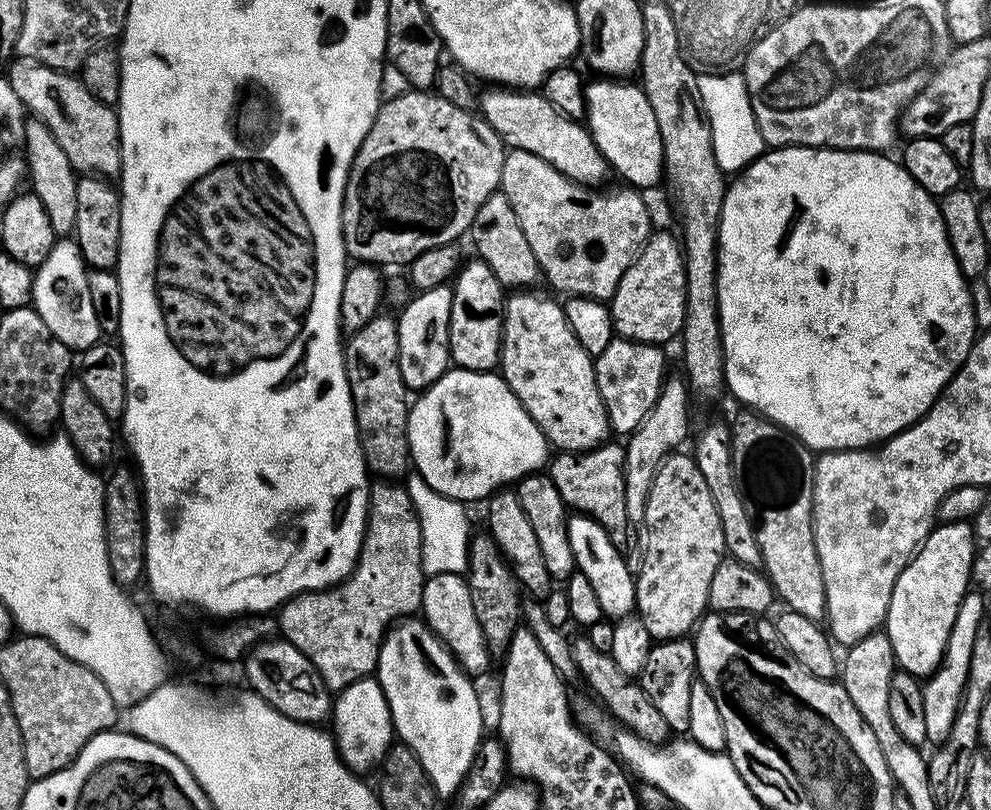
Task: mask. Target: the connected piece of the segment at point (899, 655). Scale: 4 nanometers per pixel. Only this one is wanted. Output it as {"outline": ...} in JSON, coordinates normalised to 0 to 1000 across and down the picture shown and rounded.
{"outline":[[[953,647],[941,651],[932,670],[924,678],[923,686],[906,709],[902,719],[902,728],[896,748],[894,779],[900,794],[900,809],[903,819],[911,828],[925,837],[935,837],[948,825],[953,815],[953,804],[959,788],[959,778],[963,773],[963,763],[967,760],[967,748],[978,732],[981,691],[983,688],[983,652],[977,647]]]}

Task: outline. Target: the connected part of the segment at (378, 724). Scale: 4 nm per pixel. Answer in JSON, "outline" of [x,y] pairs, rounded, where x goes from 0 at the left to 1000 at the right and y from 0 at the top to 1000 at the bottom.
{"outline":[[[368,837],[359,840],[352,844],[338,860],[337,878],[334,880],[333,889],[339,893],[339,904],[337,902],[337,912],[339,916],[339,927],[343,931],[343,937],[360,956],[367,956],[370,948],[375,948],[386,940],[394,920],[398,914],[398,900],[396,896],[396,886],[392,875],[392,869],[387,862],[386,853],[378,838]]]}

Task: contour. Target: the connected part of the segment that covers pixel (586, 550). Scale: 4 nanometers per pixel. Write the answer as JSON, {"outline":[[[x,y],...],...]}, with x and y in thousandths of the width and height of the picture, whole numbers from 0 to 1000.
{"outline":[[[588,635],[578,638],[571,647],[571,660],[572,680],[580,700],[587,709],[591,709],[591,714],[595,714],[595,723],[599,723],[599,733],[603,733],[603,748],[607,748],[610,762],[627,763],[635,759],[642,749],[642,719],[640,710],[633,702],[631,683],[620,675],[614,657],[602,642]]]}

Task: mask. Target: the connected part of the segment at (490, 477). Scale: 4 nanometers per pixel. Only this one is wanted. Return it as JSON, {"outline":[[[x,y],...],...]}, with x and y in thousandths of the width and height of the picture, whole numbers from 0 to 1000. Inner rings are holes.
{"outline":[[[457,453],[421,489],[424,490],[415,498],[412,509],[413,564],[419,581],[442,610],[463,620],[487,619],[502,605],[516,599],[513,598],[516,593],[524,595],[550,577],[555,563],[555,549],[549,530],[537,520],[527,496],[509,470],[508,463],[499,458],[475,459]]]}

